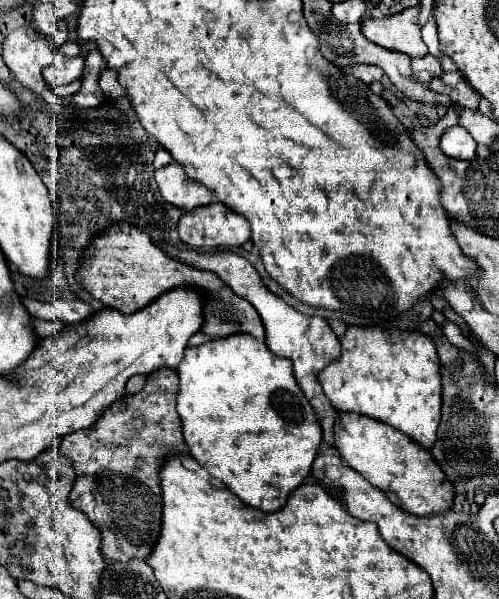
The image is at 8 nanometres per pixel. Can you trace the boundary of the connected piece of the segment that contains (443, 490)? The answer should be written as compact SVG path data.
M340 413L340 419L334 427L336 449L342 461L356 469L366 481L384 491L388 499L400 509L424 517L446 513L454 505L454 487L434 461L432 453L420 445L416 445L410 437L384 425L380 421L372 421L370 417Z

